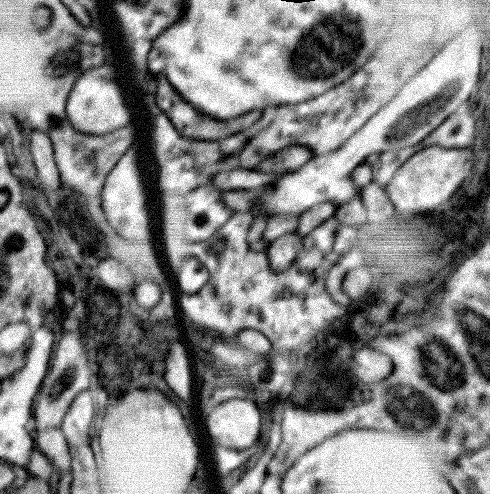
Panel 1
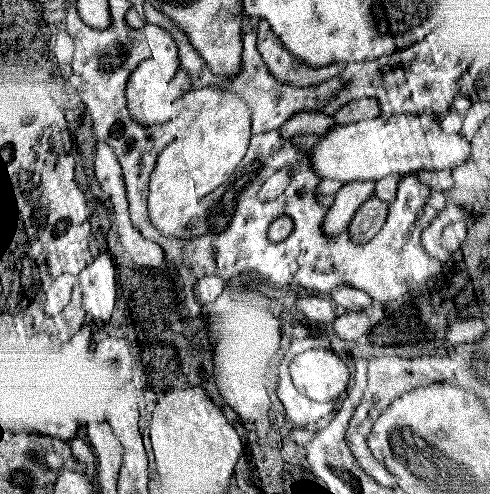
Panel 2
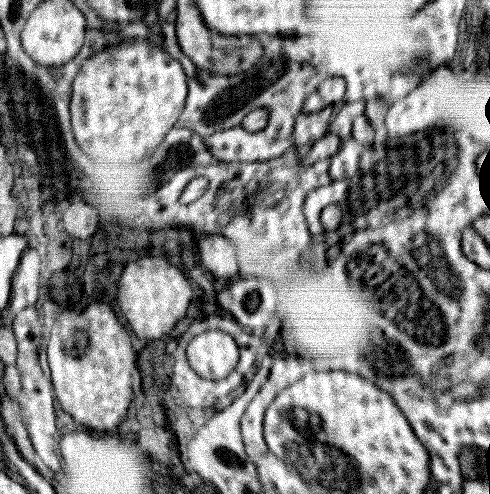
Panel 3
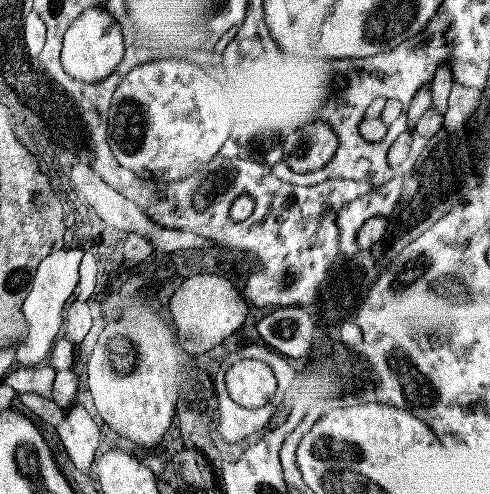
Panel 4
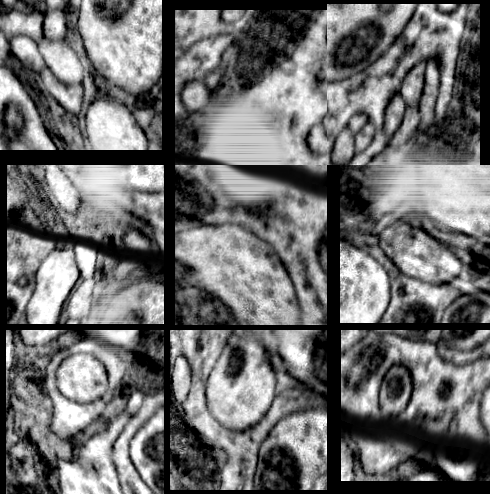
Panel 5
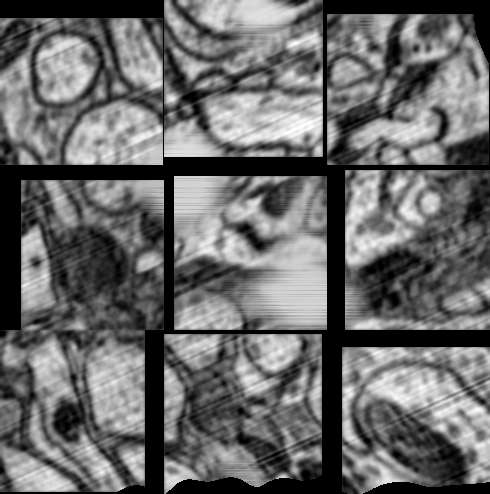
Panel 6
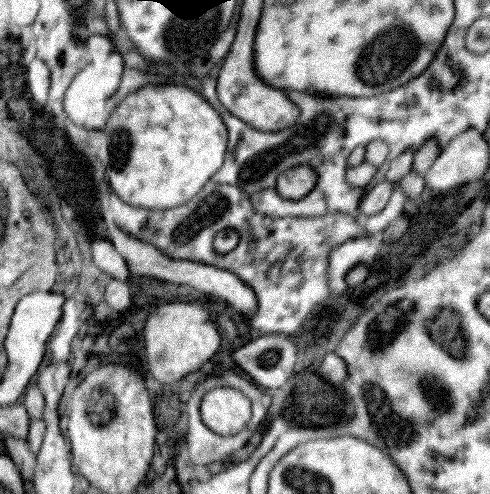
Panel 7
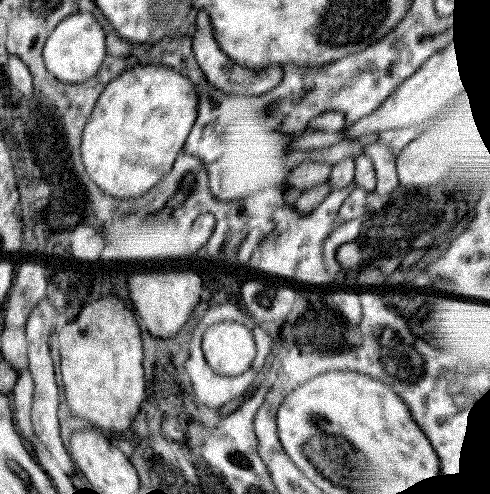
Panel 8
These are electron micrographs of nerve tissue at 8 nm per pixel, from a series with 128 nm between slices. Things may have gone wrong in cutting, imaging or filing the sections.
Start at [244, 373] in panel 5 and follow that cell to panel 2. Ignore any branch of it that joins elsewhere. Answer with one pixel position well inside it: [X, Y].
[157, 91]

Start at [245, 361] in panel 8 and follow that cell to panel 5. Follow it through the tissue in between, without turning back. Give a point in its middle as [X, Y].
[80, 377]

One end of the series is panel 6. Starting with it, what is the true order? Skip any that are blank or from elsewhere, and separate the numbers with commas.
6, 2, 1, 8, 3, 7, 4, 5

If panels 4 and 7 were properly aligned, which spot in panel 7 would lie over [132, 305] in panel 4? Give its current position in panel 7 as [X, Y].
[115, 346]

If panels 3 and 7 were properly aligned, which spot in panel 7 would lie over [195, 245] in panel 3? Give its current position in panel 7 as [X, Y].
[220, 302]

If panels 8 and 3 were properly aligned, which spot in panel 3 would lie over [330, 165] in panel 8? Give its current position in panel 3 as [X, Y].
[315, 135]

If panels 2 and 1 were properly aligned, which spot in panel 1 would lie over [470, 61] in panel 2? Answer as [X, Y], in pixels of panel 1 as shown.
[394, 106]

